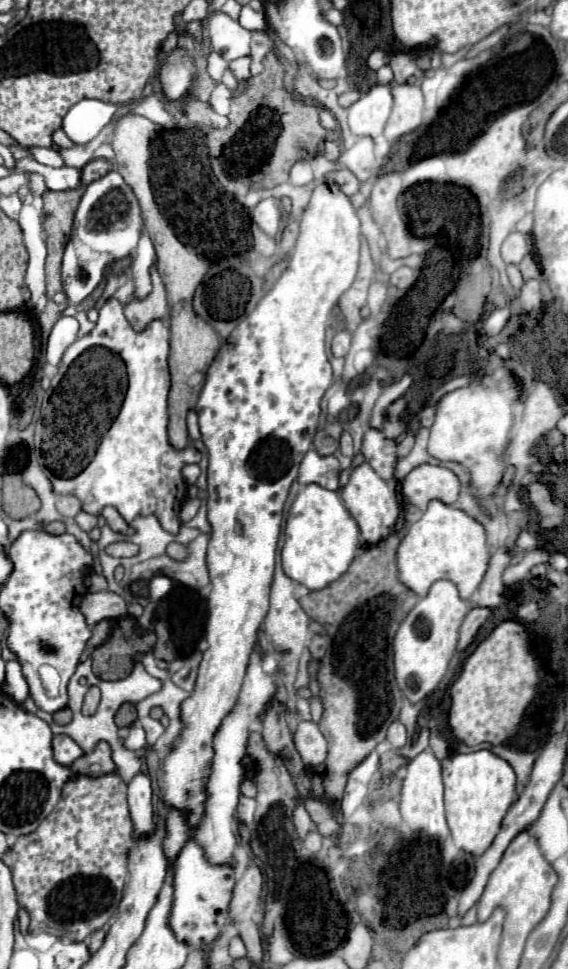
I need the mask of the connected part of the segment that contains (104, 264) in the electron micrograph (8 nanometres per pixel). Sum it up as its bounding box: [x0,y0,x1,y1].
[62,171,144,305]

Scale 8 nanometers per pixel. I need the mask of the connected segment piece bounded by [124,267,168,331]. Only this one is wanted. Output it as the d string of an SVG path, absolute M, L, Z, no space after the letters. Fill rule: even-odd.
M154 267L154 289L146 301L132 301L124 307L124 315L134 331L144 331L146 325L154 319L166 319L168 317L168 301L166 301L166 289L164 283Z

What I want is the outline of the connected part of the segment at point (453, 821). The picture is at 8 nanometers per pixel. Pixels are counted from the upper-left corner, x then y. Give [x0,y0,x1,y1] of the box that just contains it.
[442,749,516,857]

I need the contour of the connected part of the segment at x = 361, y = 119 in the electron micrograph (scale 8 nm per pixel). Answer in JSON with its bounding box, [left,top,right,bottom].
[348,85,392,137]

